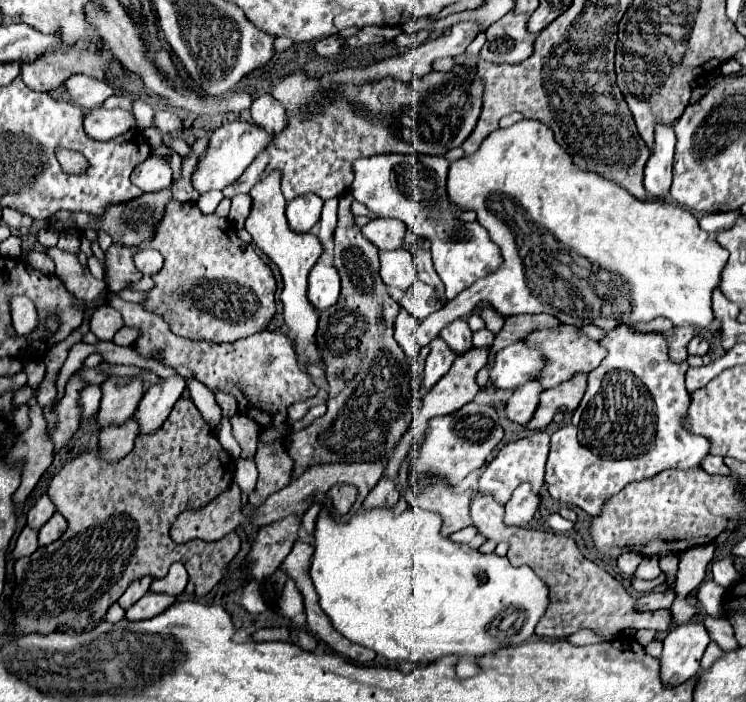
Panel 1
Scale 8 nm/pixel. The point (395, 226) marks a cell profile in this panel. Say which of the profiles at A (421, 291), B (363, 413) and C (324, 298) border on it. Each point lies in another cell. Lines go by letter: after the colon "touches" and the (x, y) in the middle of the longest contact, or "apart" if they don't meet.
A: apart
B: touches (369, 240)
C: apart

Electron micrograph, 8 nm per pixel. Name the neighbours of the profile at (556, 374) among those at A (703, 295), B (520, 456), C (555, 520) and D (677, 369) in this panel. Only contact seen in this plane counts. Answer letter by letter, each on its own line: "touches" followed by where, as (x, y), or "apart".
A: touches (571, 324)
B: apart
C: apart
D: touches (603, 359)

